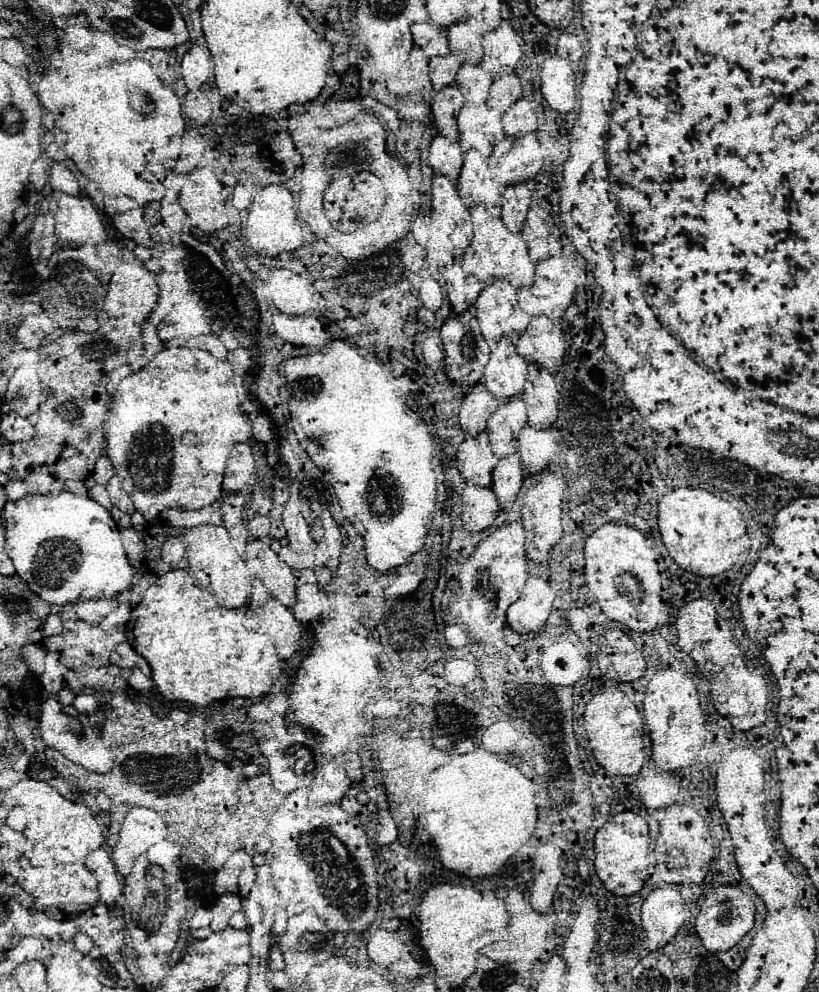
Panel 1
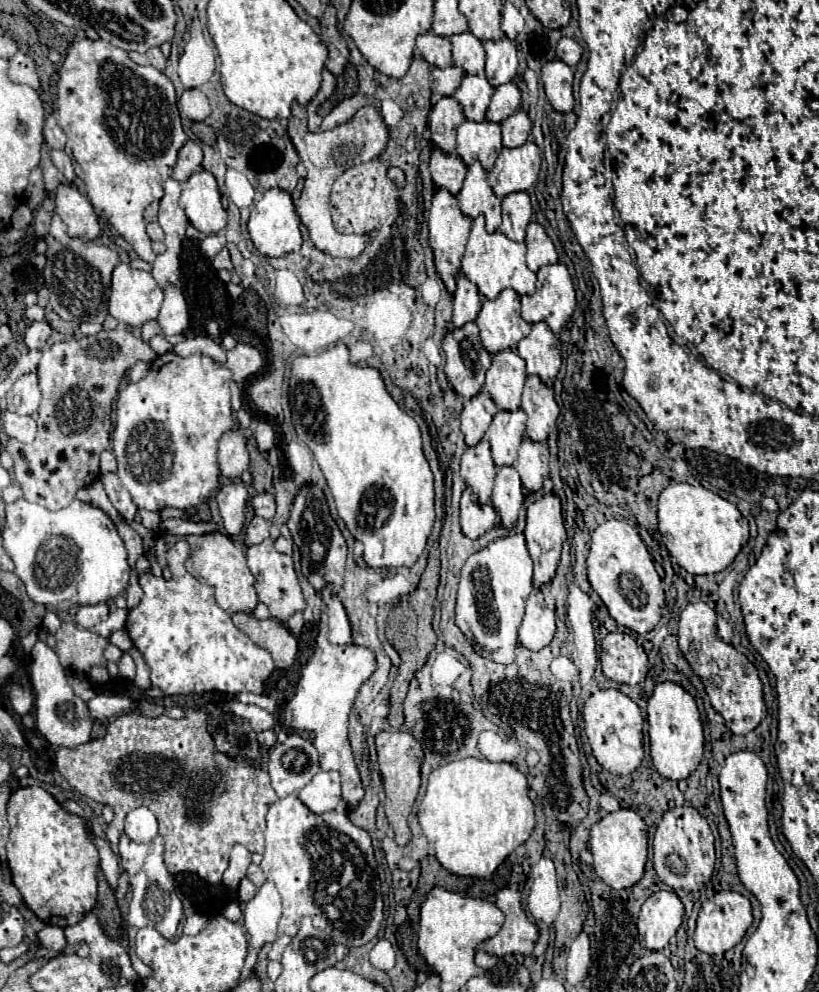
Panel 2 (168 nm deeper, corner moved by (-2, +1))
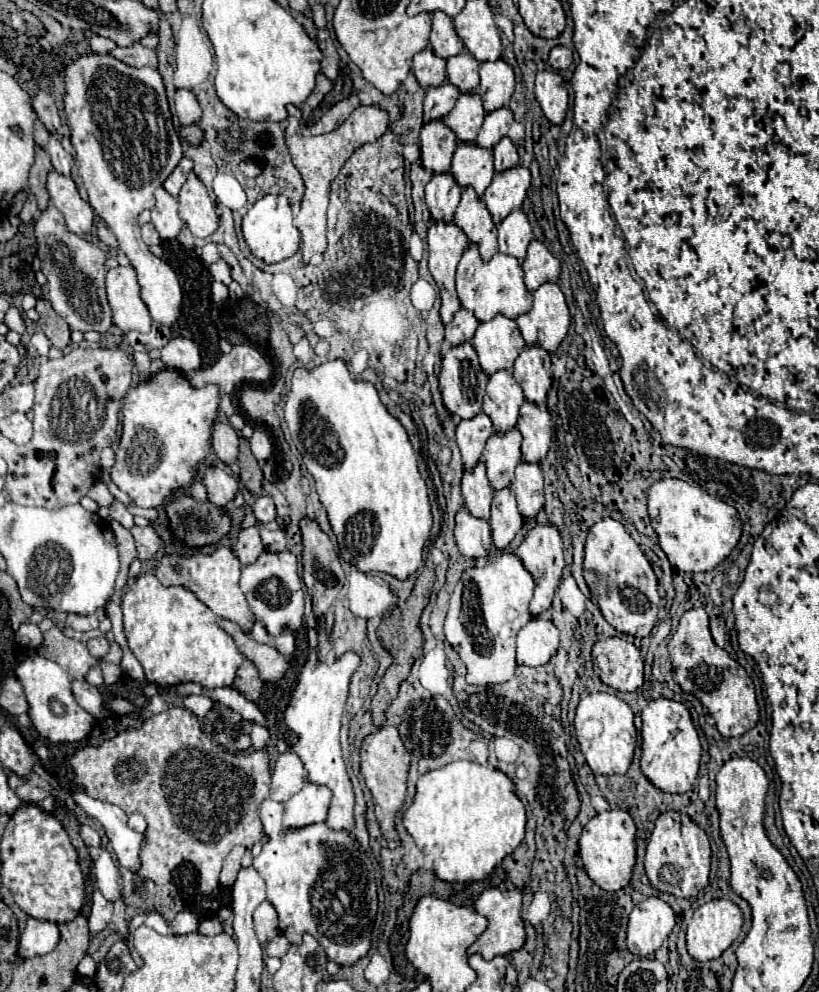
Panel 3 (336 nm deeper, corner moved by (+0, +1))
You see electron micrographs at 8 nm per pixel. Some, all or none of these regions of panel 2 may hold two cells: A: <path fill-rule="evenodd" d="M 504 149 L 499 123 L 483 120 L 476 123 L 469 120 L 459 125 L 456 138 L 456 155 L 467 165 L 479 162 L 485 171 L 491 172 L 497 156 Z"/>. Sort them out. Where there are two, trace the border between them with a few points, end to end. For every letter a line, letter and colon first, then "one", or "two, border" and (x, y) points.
A: one

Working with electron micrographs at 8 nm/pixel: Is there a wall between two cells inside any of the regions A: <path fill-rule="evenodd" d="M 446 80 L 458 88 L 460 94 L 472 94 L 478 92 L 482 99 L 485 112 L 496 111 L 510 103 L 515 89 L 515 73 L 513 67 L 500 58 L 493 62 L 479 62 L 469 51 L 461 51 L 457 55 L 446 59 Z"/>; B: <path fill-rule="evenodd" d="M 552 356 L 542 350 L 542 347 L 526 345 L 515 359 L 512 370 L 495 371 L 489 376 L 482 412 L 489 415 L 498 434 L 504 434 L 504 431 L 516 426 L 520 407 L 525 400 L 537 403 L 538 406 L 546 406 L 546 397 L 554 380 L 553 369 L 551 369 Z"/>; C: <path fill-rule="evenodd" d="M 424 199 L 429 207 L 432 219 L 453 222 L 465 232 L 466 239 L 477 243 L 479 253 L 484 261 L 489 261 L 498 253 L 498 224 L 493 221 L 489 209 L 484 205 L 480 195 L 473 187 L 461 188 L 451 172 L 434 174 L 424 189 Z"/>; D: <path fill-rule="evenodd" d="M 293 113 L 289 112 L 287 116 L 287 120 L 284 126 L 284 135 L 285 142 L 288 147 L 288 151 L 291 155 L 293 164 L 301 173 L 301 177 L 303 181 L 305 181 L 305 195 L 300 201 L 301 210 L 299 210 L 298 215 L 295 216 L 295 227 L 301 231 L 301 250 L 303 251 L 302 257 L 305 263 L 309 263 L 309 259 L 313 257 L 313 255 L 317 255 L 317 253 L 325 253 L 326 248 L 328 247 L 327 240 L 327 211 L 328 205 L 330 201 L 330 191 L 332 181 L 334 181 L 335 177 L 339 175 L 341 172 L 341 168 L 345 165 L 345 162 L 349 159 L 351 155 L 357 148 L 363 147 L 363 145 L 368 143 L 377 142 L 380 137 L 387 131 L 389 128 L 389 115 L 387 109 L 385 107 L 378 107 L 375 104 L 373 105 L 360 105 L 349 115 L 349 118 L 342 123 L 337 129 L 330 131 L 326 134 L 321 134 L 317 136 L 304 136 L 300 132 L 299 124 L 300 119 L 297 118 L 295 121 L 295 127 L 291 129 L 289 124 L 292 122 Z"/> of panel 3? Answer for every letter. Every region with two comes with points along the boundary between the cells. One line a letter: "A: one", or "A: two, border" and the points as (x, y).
A: two, border (480, 62), (479, 76), (477, 90)
B: two, border (512, 370), (513, 377), (520, 384), (525, 399)
C: two, border (463, 188), (458, 205), (452, 215), (453, 221)
D: one

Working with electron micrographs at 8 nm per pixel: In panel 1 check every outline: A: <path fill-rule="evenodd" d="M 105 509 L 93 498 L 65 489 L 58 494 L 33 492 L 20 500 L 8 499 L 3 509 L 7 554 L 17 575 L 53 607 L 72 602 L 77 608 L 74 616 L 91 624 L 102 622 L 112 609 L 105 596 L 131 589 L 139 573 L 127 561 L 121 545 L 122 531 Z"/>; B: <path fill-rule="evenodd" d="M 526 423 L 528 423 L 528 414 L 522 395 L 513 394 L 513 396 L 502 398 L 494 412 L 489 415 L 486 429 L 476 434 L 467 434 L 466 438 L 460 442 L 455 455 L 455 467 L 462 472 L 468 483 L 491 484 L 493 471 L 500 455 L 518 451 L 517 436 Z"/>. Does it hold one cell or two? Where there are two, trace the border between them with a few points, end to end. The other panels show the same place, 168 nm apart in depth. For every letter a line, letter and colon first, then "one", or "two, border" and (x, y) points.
A: two, border (104, 598), (88, 597), (80, 599), (74, 605)
B: two, border (487, 428), (489, 444), (499, 455)

